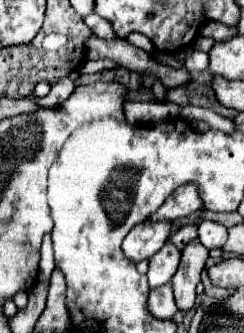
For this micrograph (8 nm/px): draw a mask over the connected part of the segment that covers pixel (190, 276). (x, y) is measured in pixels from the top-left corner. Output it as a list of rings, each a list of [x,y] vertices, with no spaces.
[[[193,239],[191,243],[187,243],[187,247],[181,253],[181,263],[175,277],[171,279],[171,285],[173,285],[177,309],[183,313],[195,307],[195,299],[197,299],[195,287],[199,283],[199,275],[205,267],[207,257],[209,257],[209,251],[199,243],[199,239]]]

